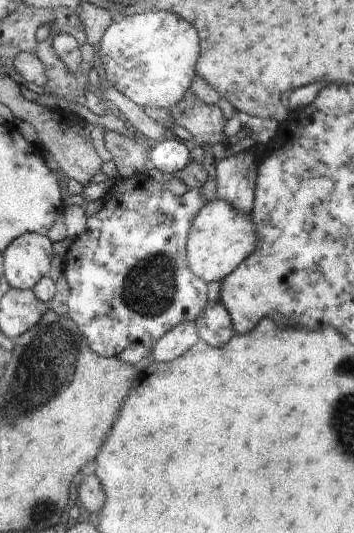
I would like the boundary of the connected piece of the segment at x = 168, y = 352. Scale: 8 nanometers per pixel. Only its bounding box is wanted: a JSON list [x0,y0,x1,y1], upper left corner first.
[151,319,200,363]

